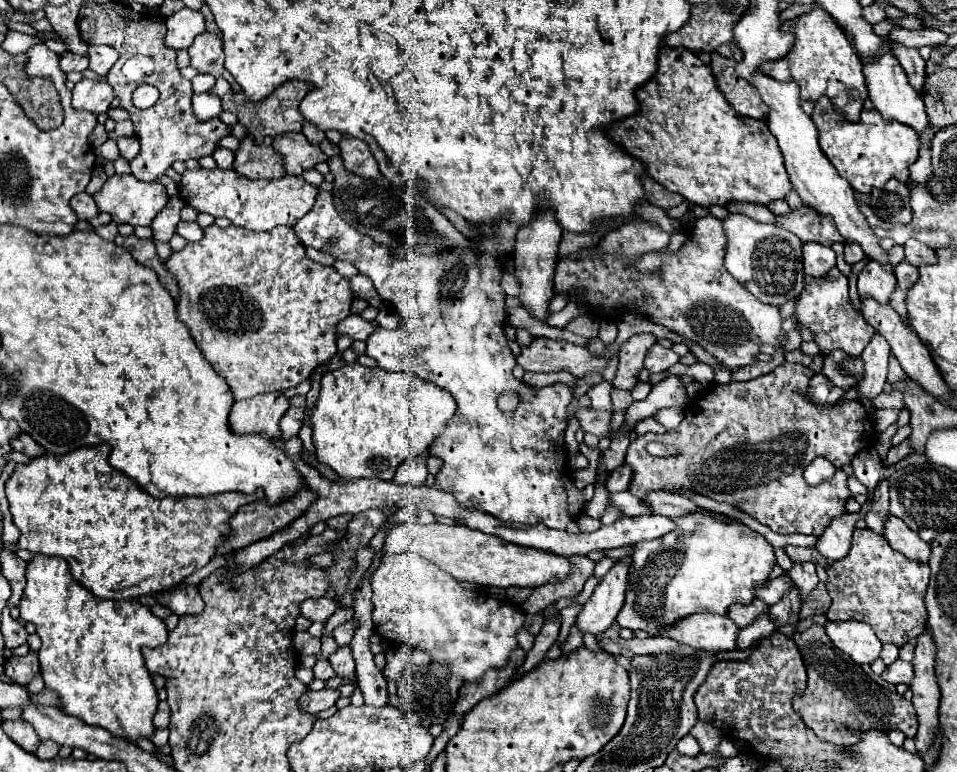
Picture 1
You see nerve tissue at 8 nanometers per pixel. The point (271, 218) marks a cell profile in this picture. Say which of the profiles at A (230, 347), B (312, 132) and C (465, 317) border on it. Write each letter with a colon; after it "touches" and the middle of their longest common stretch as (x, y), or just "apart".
A: touches (261, 230)
B: apart
C: touches (309, 210)

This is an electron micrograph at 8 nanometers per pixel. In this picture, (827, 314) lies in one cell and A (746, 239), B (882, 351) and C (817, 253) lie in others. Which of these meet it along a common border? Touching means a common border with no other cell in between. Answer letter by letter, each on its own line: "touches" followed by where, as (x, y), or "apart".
A: touches (802, 287)
B: touches (866, 344)
C: touches (820, 275)

